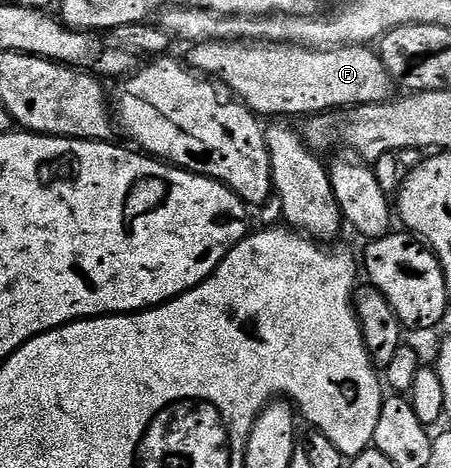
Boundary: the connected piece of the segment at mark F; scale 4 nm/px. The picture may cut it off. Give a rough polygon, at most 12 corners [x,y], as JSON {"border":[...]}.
{"border":[[212,39],[188,66],[258,117],[388,103],[369,45]]}

